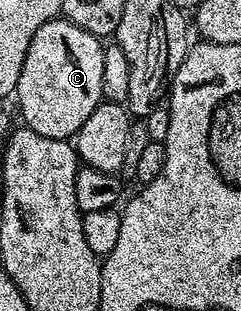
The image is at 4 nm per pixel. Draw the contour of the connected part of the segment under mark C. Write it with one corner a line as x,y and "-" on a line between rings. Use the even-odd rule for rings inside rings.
55,19
44,23
32,37
16,90
18,109
26,120
23,121
25,128
36,131
42,137
73,138
74,134
80,131
84,119
88,119
88,115
92,115
92,111
96,111
96,107
103,102
102,80
105,54
103,42
99,37
76,27
71,21

